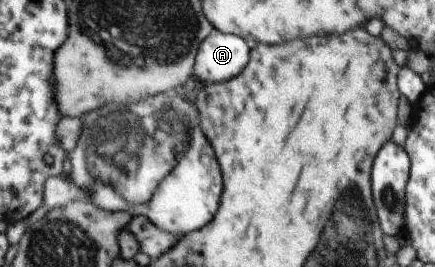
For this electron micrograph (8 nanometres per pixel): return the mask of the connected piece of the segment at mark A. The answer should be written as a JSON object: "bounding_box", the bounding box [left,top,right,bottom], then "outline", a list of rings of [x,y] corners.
{"bounding_box":[192,30,251,85],"outline":[[[218,30],[211,31],[197,47],[192,74],[203,85],[228,81],[245,70],[251,51],[241,37]]]}

